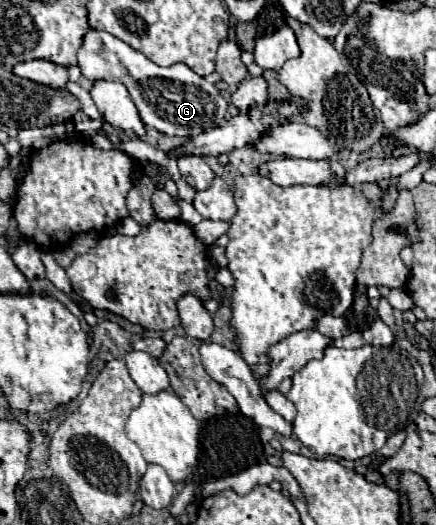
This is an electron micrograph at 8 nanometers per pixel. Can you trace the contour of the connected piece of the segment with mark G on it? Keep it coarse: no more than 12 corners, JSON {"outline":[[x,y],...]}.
{"outline":[[109,32],[77,50],[89,80],[125,84],[143,124],[197,136],[225,122],[219,90]]}

